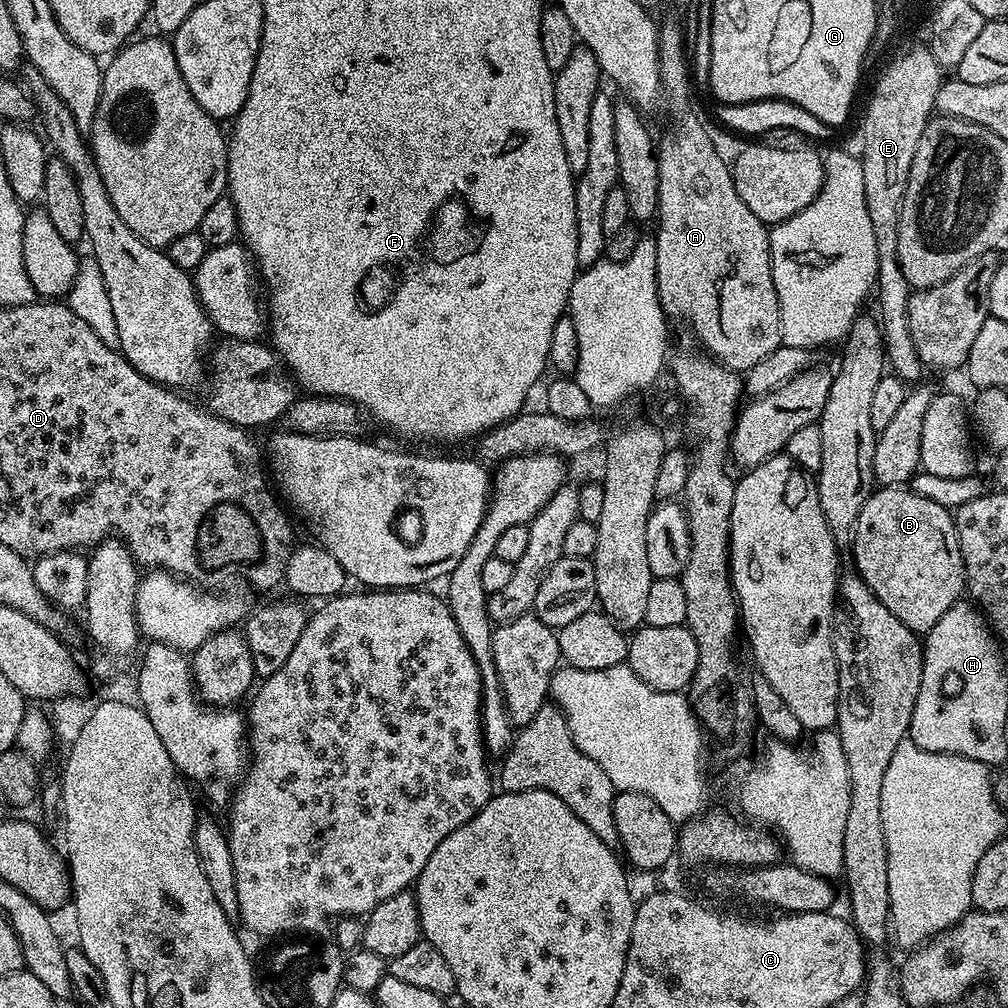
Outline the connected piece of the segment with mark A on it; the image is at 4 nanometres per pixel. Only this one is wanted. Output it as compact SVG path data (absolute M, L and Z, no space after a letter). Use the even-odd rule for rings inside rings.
M680 116L672 124L672 129L661 139L658 144L658 155L660 158L660 210L658 213L658 225L660 229L654 233L656 241L656 285L658 286L658 298L664 308L664 315L668 318L677 316L680 320L685 320L692 327L692 332L704 343L703 351L712 359L724 364L737 374L743 374L748 369L758 366L762 358L766 358L775 348L781 347L780 339L780 307L778 306L778 294L774 290L774 274L772 273L772 255L770 254L770 242L768 234L769 225L763 224L742 202L738 190L732 181L732 170L729 161L724 161L720 157L718 149L712 145L712 140L708 137L706 129L700 125L700 120L696 116Z

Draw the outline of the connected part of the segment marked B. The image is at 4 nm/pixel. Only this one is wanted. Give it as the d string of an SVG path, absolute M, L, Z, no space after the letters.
M880 486L873 491L866 506L862 506L862 514L858 514L850 554L856 558L855 571L870 586L878 602L917 634L927 634L942 614L961 599L966 588L964 559L953 513L904 486Z

